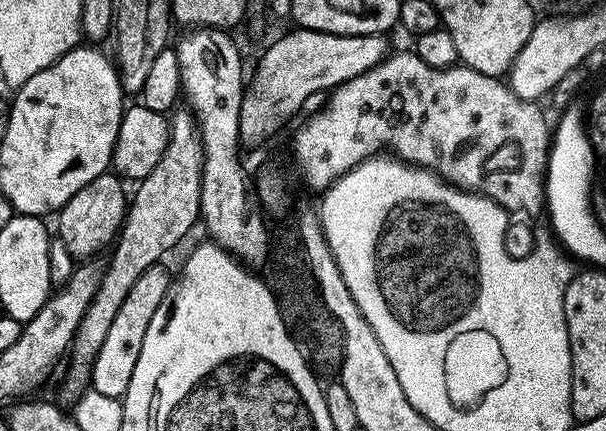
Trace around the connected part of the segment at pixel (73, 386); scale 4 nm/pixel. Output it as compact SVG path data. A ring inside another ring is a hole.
M193 112L177 113L169 118L170 135L165 138L162 158L155 165L149 166L145 176L137 182L138 190L135 193L133 190L129 198L126 220L123 221L122 231L109 254L111 257L106 265L106 273L102 276L102 282L88 311L84 311L84 319L80 319L80 327L73 340L76 346L73 350L74 358L62 381L62 393L67 397L67 402L77 401L90 385L90 372L96 355L100 355L100 347L104 347L108 327L112 327L112 319L116 319L116 311L120 311L124 299L128 299L128 291L132 291L136 279L140 279L140 275L144 275L144 271L148 271L153 265L159 264L163 260L162 256L173 245L180 244L189 235L194 224L199 224L202 134L198 132Z

